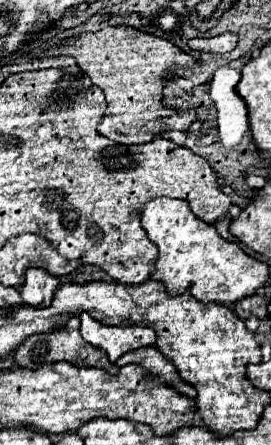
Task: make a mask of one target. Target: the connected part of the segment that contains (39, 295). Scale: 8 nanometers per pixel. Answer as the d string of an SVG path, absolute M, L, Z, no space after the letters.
M27 270L25 284L21 286L21 298L31 306L49 306L57 286L59 278L53 278L53 274L45 274L45 270Z

